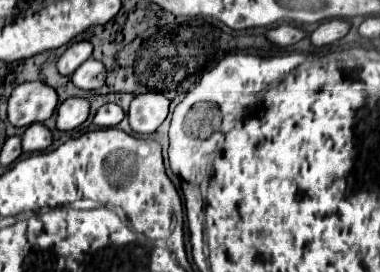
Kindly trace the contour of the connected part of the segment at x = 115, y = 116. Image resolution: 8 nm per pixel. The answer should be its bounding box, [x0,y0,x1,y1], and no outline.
[94,103,124,127]

